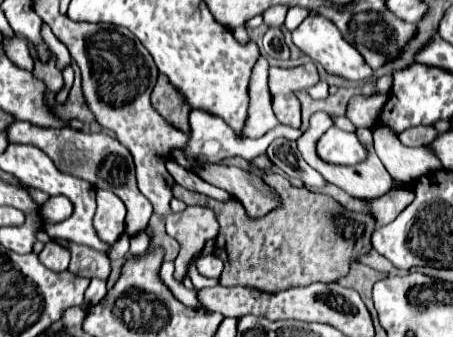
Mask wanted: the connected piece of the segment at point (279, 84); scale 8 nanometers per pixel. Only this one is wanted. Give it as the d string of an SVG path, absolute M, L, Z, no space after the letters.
M306 63L294 69L270 67L270 93L272 109L282 125L301 126L300 102L294 91L309 89L320 77L314 63Z

